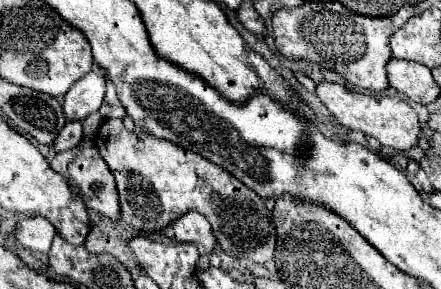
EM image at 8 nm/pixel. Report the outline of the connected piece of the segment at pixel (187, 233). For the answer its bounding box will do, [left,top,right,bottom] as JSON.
[160,212,216,270]

